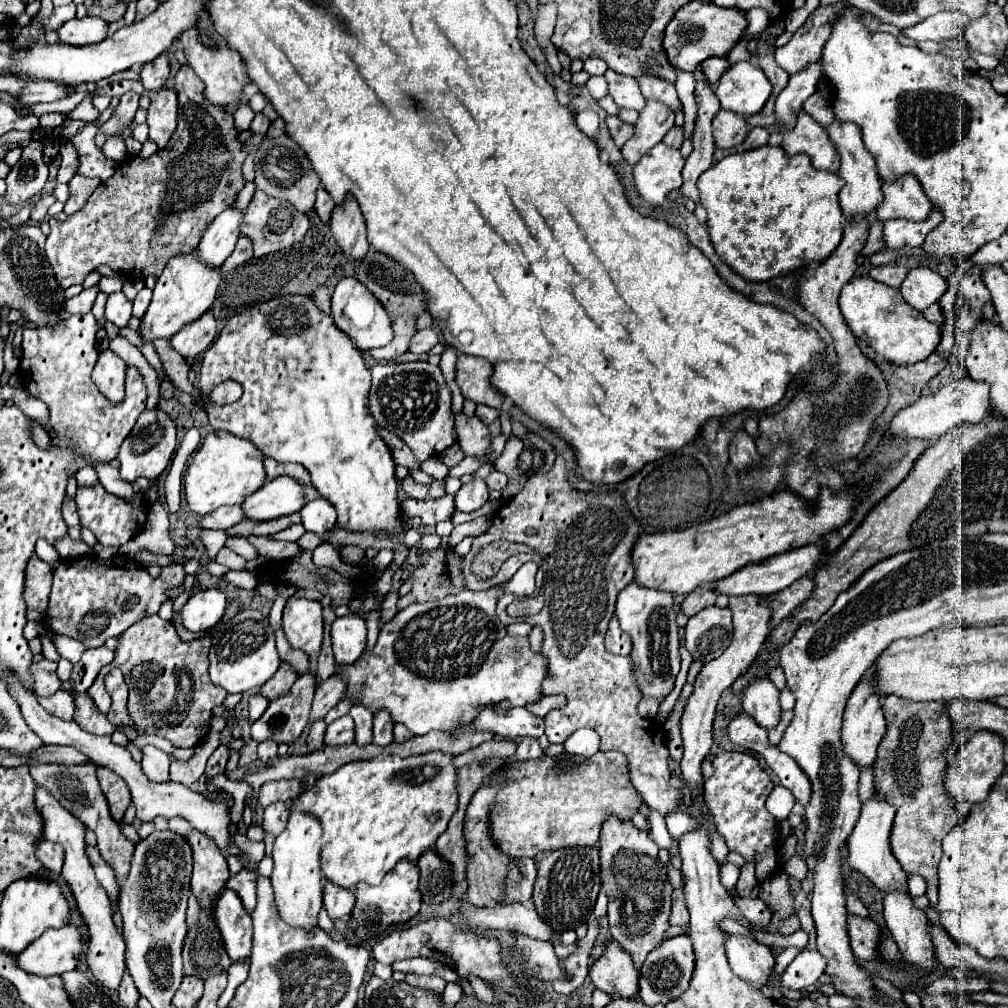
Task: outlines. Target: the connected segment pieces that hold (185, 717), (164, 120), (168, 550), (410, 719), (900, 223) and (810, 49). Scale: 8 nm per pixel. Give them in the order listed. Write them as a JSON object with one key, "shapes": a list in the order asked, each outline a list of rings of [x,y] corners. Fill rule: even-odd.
{"shapes":[[[[158,615],[144,617],[144,621],[138,621],[136,625],[128,627],[120,635],[120,645],[114,651],[116,657],[110,665],[110,669],[120,669],[124,673],[126,685],[130,689],[128,697],[128,713],[134,719],[134,727],[140,735],[144,733],[156,733],[166,739],[170,739],[176,747],[196,747],[210,729],[212,709],[216,705],[222,705],[226,695],[224,689],[212,685],[208,677],[208,649],[210,649],[210,637],[194,639],[194,641],[182,641],[172,625],[172,621],[164,621]]],[[[160,89],[156,93],[148,93],[152,103],[148,109],[148,127],[150,127],[150,141],[158,145],[158,149],[164,149],[164,145],[170,141],[172,133],[176,131],[176,91],[174,89]]],[[[156,501],[150,511],[148,511],[148,523],[144,525],[144,531],[124,543],[118,553],[120,557],[132,559],[138,549],[148,549],[152,553],[164,553],[172,555],[174,553],[174,543],[168,537],[168,511],[162,501]]],[[[524,563],[512,579],[496,587],[484,591],[462,591],[440,601],[416,603],[398,611],[396,617],[382,627],[378,643],[370,655],[364,653],[360,661],[338,669],[338,673],[348,681],[348,697],[364,703],[372,713],[388,709],[394,723],[406,725],[414,735],[448,731],[456,723],[472,721],[486,705],[506,705],[508,709],[538,701],[542,697],[540,683],[544,679],[544,657],[530,651],[526,637],[510,637],[506,627],[496,617],[496,605],[502,595],[516,591],[518,597],[528,597],[534,593],[536,571],[536,563]]],[[[934,207],[930,217],[926,221],[920,221],[920,223],[906,221],[906,219],[892,219],[892,221],[884,223],[884,231],[882,231],[884,249],[898,251],[898,249],[904,249],[904,247],[922,247],[924,237],[940,221],[942,221],[942,215],[940,215],[938,207]]],[[[842,1],[836,5],[818,7],[806,19],[806,23],[794,33],[794,37],[784,47],[776,49],[774,59],[788,75],[794,75],[806,69],[808,65],[820,59],[826,37],[830,35],[830,21],[840,7],[842,7]]]]}

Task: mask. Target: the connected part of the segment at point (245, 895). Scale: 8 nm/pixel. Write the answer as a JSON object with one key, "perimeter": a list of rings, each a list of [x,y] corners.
{"perimeter":[[[242,869],[240,873],[232,875],[228,879],[228,887],[240,895],[240,899],[248,911],[252,911],[256,907],[256,873],[252,869]]]}

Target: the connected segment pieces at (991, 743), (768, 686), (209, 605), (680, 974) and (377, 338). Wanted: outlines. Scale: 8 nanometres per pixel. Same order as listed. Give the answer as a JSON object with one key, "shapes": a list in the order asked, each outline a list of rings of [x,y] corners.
{"shapes":[[[[976,731],[974,737],[962,745],[962,749],[956,753],[956,757],[948,763],[946,769],[946,791],[956,797],[958,801],[968,801],[968,803],[978,803],[988,797],[992,785],[996,783],[998,775],[1004,771],[1004,741],[1000,735],[992,731]]],[[[768,677],[752,679],[742,691],[742,709],[762,727],[776,727],[780,719],[780,691]]],[[[202,589],[192,595],[182,607],[182,621],[188,631],[208,631],[224,615],[226,595],[222,589]]],[[[678,935],[672,939],[666,939],[660,947],[656,947],[644,961],[642,973],[640,973],[640,999],[652,1007],[656,1003],[668,1003],[676,997],[680,997],[692,979],[694,973],[694,951],[692,941],[688,935]]],[[[344,277],[338,281],[338,285],[332,293],[332,317],[334,317],[336,327],[340,327],[344,333],[348,333],[360,351],[384,347],[394,337],[390,313],[356,277]]]]}

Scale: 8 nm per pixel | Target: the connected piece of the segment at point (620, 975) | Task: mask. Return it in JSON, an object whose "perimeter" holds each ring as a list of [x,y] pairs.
{"perimeter":[[[612,939],[604,943],[604,953],[592,963],[590,979],[608,995],[616,993],[630,999],[638,993],[638,971],[634,969],[632,957]]]}

